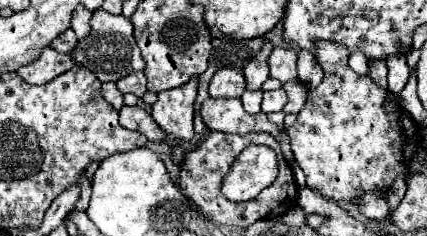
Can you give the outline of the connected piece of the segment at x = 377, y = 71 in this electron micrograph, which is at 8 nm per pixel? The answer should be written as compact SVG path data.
M378 60L374 64L370 64L370 78L380 86L380 88L386 88L386 74L388 74L388 68L386 68L386 62L384 60Z

